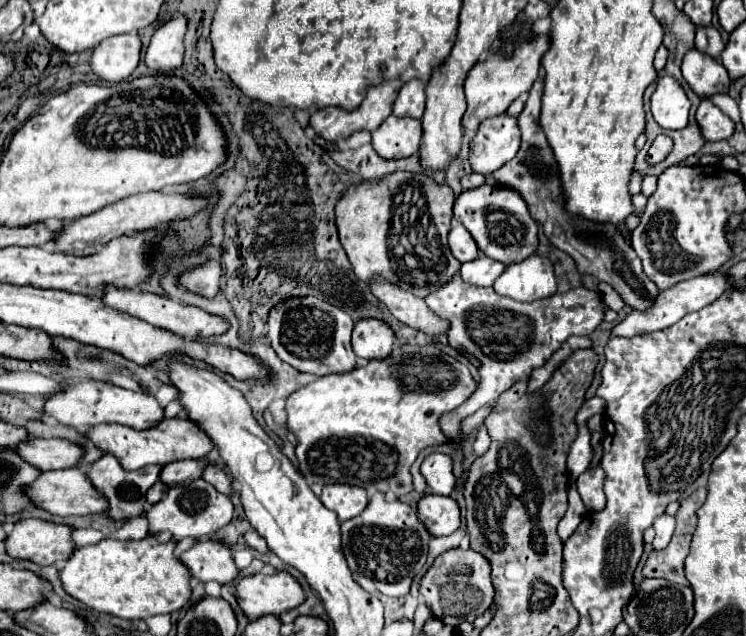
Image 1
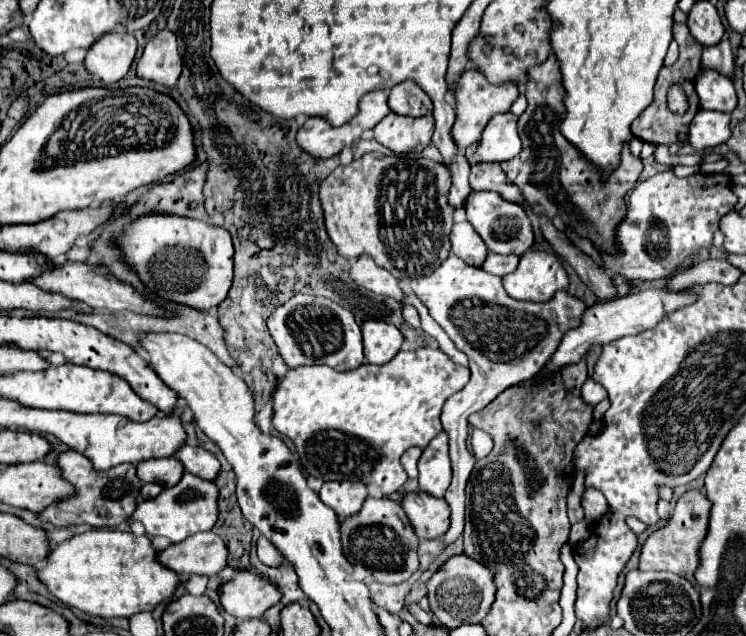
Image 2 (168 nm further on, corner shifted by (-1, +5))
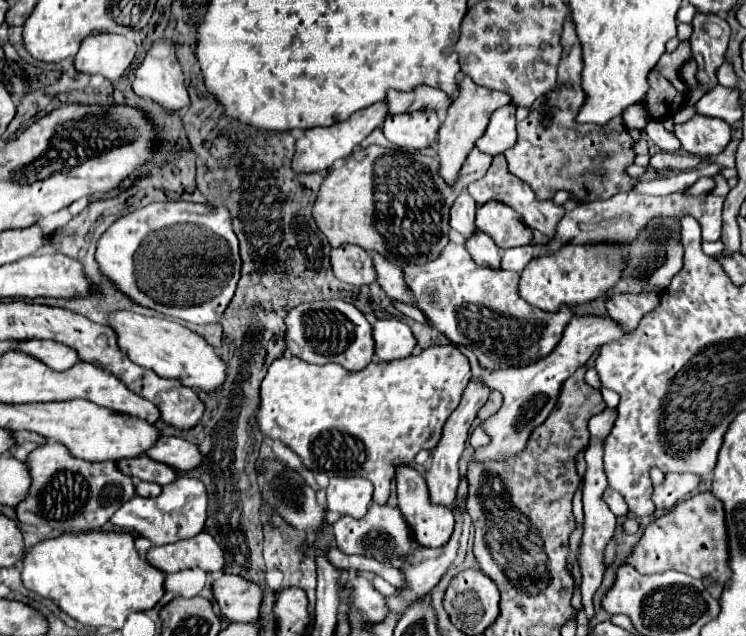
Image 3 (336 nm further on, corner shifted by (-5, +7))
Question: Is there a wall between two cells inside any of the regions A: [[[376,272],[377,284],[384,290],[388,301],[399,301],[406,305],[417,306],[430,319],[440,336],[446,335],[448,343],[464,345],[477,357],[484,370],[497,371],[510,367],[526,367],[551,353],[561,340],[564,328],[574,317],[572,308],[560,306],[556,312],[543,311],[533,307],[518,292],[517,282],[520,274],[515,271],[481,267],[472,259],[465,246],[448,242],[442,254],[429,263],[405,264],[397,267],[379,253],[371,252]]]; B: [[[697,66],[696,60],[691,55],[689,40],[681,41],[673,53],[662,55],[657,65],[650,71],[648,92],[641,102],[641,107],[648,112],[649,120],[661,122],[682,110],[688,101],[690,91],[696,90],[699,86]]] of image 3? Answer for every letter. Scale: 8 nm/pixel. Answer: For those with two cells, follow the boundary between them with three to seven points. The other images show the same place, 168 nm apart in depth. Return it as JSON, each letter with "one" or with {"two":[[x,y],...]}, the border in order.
{"A":{"two":[[401,267],[405,282],[412,291],[417,305]]},"B":{"two":[[693,58],[690,58],[679,70],[679,76],[689,91]]}}

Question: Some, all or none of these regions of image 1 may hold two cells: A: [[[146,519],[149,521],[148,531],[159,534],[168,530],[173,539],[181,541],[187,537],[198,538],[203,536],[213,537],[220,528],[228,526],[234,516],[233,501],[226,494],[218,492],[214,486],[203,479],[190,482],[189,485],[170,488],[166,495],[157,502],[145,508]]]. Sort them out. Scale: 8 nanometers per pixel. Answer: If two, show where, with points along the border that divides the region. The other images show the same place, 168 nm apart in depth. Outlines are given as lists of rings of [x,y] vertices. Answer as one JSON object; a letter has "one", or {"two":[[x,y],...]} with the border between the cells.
{"A":"one"}

